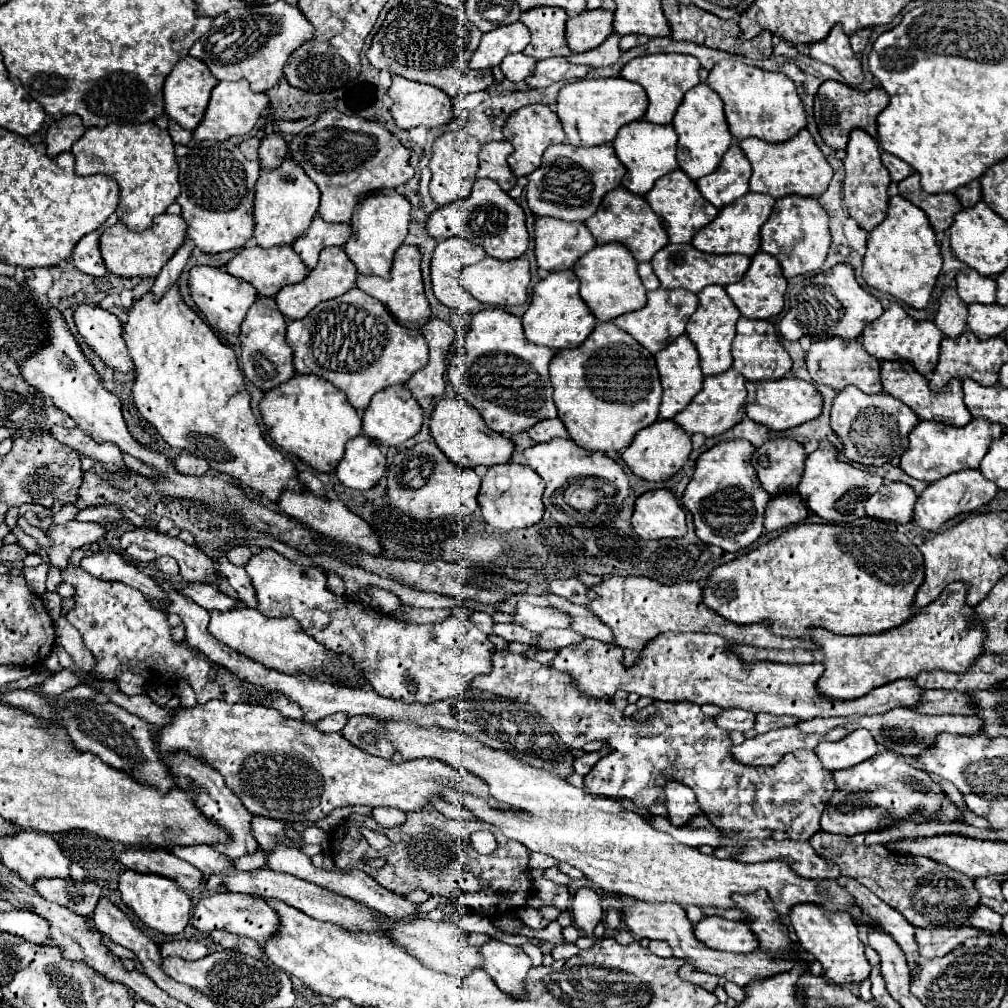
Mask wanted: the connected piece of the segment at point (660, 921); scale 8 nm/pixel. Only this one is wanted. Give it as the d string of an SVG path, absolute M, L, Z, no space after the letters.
M633 898L629 904L625 904L621 914L623 914L623 922L625 922L627 930L633 932L637 938L663 940L673 948L673 956L683 958L685 962L689 962L691 966L695 966L703 972L725 976L727 980L735 982L737 986L745 986L745 984L749 984L749 980L773 976L777 972L791 968L791 962L775 960L773 956L765 954L763 950L755 950L755 952L749 952L749 954L733 954L733 952L719 952L719 950L707 948L705 944L701 944L693 936L693 924L689 922L685 910L677 904L651 904L651 902L643 902L643 900Z

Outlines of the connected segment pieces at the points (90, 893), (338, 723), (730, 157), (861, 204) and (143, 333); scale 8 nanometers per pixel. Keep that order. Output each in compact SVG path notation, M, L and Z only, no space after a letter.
M39 880L35 884L35 890L41 894L41 898L61 904L85 918L93 914L93 908L101 896L101 888L93 880L87 880L83 884L73 880Z
M333 714L333 716L327 716L323 720L319 720L315 726L321 730L321 732L341 732L347 724L347 718L345 714Z
M733 144L723 156L719 168L697 180L697 188L713 206L723 208L749 192L749 176L751 164L741 148Z
M853 130L849 134L849 142L847 142L847 156L843 158L843 166L845 166L845 180L843 180L843 198L847 202L847 212L853 220L859 222L861 228L865 230L873 230L887 212L887 186L891 182L887 168L881 164L879 158L879 142L875 138L871 138L865 130Z
M171 286L159 300L155 300L153 294L145 294L133 302L127 316L129 320L123 324L123 340L135 364L135 406L143 418L157 428L169 446L187 450L189 454L207 460L209 468L239 478L243 486L265 494L271 502L277 502L283 490L303 490L299 480L295 480L297 472L291 460L269 446L263 438L263 430L251 410L251 394L245 388L235 352L225 346L215 332L183 302L177 286Z

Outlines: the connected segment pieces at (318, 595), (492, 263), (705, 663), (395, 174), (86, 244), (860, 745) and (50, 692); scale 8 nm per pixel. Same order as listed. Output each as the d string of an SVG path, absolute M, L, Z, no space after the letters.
M263 548L259 554L253 554L245 570L251 576L257 594L257 610L261 614L267 618L295 618L305 632L313 634L333 652L353 656L353 660L357 660L361 668L369 672L369 684L385 698L431 704L459 696L475 676L491 672L489 656L493 654L495 646L487 634L469 622L465 614L453 614L437 624L403 624L391 620L391 616L375 612L371 606L363 606L345 596L329 592L325 586L327 576L317 566L299 566L271 548Z
M485 256L481 262L467 266L461 274L461 284L465 286L465 290L475 296L479 302L489 304L489 306L517 306L517 304L525 304L527 300L527 286L531 280L531 272L529 272L529 260L527 258L517 258L517 260L497 260L491 256Z
M663 632L659 634L655 640L651 640L643 650L641 656L637 658L637 662L633 666L623 666L621 658L623 652L619 646L615 644L605 644L601 640L593 640L593 638L585 638L579 644L569 644L561 650L557 650L557 656L553 658L553 662L549 664L549 668L557 670L557 672L567 672L573 680L573 684L577 686L579 692L593 696L593 698L605 698L605 696L613 696L617 690L625 690L625 692L637 692L639 696L647 696L653 700L663 700L663 702L693 702L693 704L715 704L719 708L743 708L749 712L769 712L775 716L781 714L789 714L801 720L809 720L815 716L853 716L853 714L883 714L895 706L915 706L921 700L921 690L913 684L913 680L895 680L893 684L885 684L883 688L875 688L873 692L869 692L869 696L863 696L861 700L829 700L825 696L821 696L815 690L815 680L821 676L823 668L821 664L775 664L775 662L757 662L757 664L743 664L735 652L733 652L731 642L727 642L725 638L717 636L717 634L703 634L703 632Z
M339 110L323 112L313 124L303 128L303 132L295 134L289 144L289 150L291 150L291 158L305 170L305 174L321 190L319 214L327 222L349 222L363 194L369 194L379 188L397 188L401 184L407 184L415 176L415 168L411 166L411 150L405 148L383 124L371 122L357 114L347 116Z
M99 230L83 236L71 254L73 266L95 278L101 278L107 274L107 268L103 264L101 252L99 252L99 236L101 236Z
M855 730L843 740L837 742L819 742L815 754L823 762L823 768L829 772L853 768L879 752L877 742L865 730Z
M65 668L65 670L57 672L57 674L51 674L45 682L41 682L41 684L37 686L37 690L39 690L43 696L57 696L57 694L61 694L61 692L65 692L65 690L77 686L77 684L81 684L81 680L79 680L71 670Z

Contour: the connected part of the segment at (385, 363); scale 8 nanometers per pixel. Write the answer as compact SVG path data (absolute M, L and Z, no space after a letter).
M351 288L349 292L333 300L325 300L317 304L317 308L309 312L309 316L293 320L287 326L287 342L293 348L293 364L299 374L315 374L329 380L347 394L351 406L359 412L369 406L371 396L375 392L393 384L405 384L429 360L429 346L423 334L419 330L409 330L397 324L379 300L375 300L359 288Z

